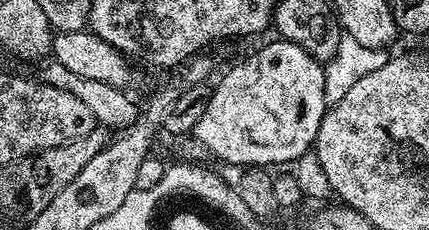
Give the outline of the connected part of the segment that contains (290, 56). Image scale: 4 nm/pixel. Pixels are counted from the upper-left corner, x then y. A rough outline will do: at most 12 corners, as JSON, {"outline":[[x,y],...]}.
{"outline":[[274,39],[211,91],[193,134],[227,165],[312,152],[324,66]]}

